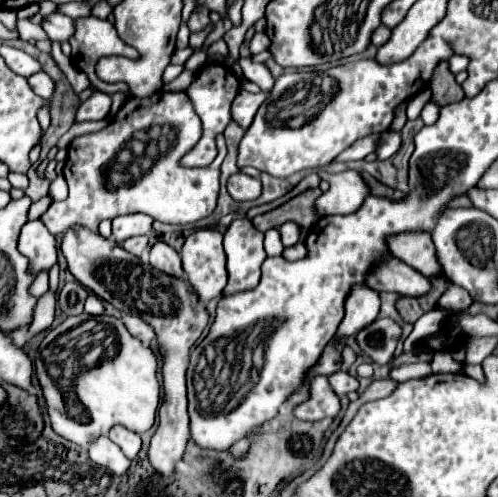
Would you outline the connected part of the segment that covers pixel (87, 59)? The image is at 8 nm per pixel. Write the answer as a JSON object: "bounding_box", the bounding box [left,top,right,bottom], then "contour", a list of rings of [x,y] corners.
{"bounding_box":[69,16,139,94],"contour":[[[85,16],[85,18],[75,18],[75,32],[69,38],[69,44],[73,48],[73,64],[87,74],[91,84],[107,94],[115,94],[119,90],[127,90],[123,82],[107,84],[99,80],[95,74],[95,64],[101,56],[127,56],[127,58],[139,58],[139,53],[133,46],[121,42],[113,24],[109,20],[101,20],[95,16]]]}

